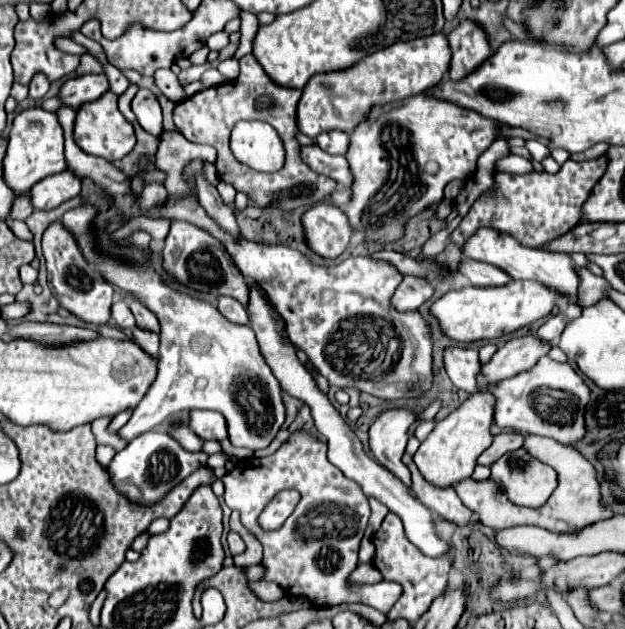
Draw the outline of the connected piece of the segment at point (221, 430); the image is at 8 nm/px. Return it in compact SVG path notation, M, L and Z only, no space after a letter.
M191 411L189 413L189 427L203 439L227 439L227 421L217 411Z

